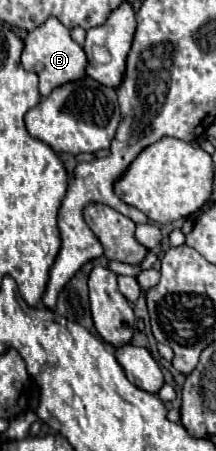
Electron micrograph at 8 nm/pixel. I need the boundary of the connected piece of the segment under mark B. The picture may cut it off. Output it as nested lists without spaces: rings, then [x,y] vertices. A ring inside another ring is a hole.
[[[49,17],[39,29],[27,31],[25,39],[23,39],[23,53],[21,53],[21,65],[27,71],[35,71],[39,75],[39,93],[41,97],[47,97],[47,93],[51,93],[51,89],[67,83],[67,81],[75,81],[85,77],[85,67],[87,67],[87,55],[83,51],[81,45],[77,45],[71,35],[69,29],[55,17]]]

